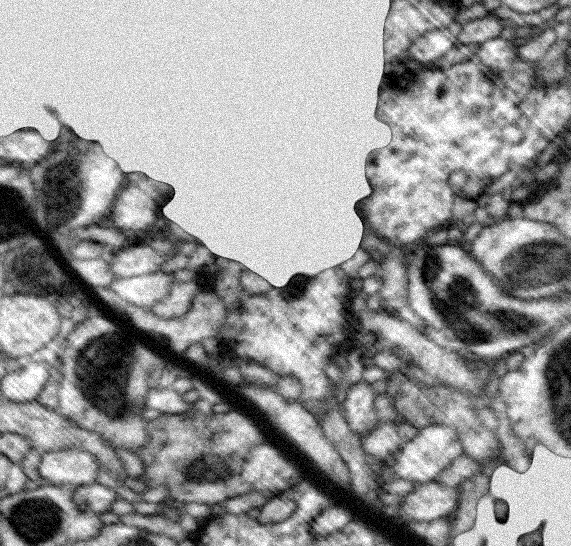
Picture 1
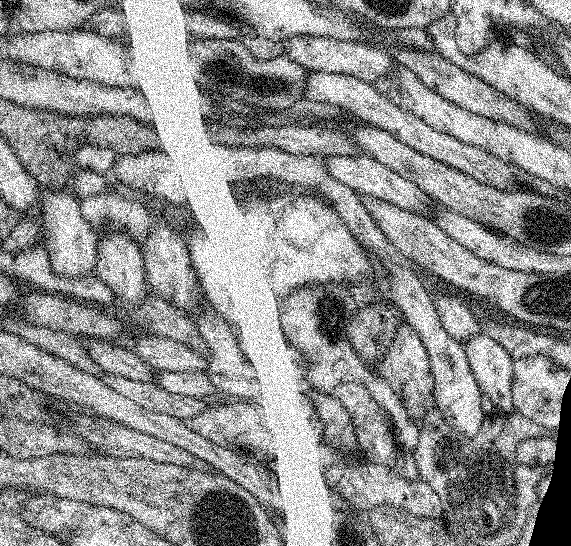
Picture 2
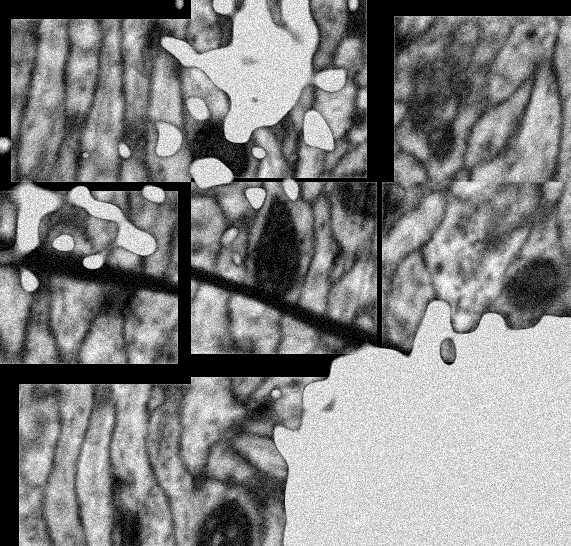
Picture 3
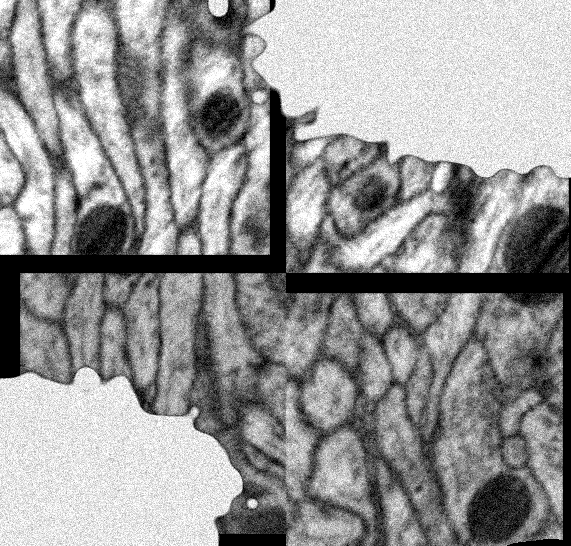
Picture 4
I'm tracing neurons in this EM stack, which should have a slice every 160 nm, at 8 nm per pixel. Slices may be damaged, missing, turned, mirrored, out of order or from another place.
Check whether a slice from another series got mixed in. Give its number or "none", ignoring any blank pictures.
1

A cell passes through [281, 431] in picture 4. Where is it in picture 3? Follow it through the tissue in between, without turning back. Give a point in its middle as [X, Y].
[273, 457]

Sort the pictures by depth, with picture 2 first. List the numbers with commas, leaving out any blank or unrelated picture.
2, 4, 3

